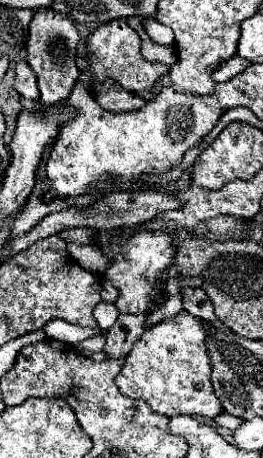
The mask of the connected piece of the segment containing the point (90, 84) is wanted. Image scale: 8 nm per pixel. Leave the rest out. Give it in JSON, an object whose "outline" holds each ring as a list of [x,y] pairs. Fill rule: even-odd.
{"outline":[[[115,19],[109,21],[105,25],[99,25],[87,39],[85,43],[85,59],[89,63],[87,71],[81,71],[81,75],[77,77],[77,83],[85,85],[85,89],[95,97],[101,91],[103,81],[111,79],[115,81],[121,89],[129,91],[129,93],[137,93],[137,91],[151,91],[153,85],[157,83],[157,79],[165,73],[169,73],[170,67],[161,65],[161,63],[149,63],[143,55],[141,55],[141,37],[135,33],[135,29],[131,29],[127,25],[125,19]]]}

